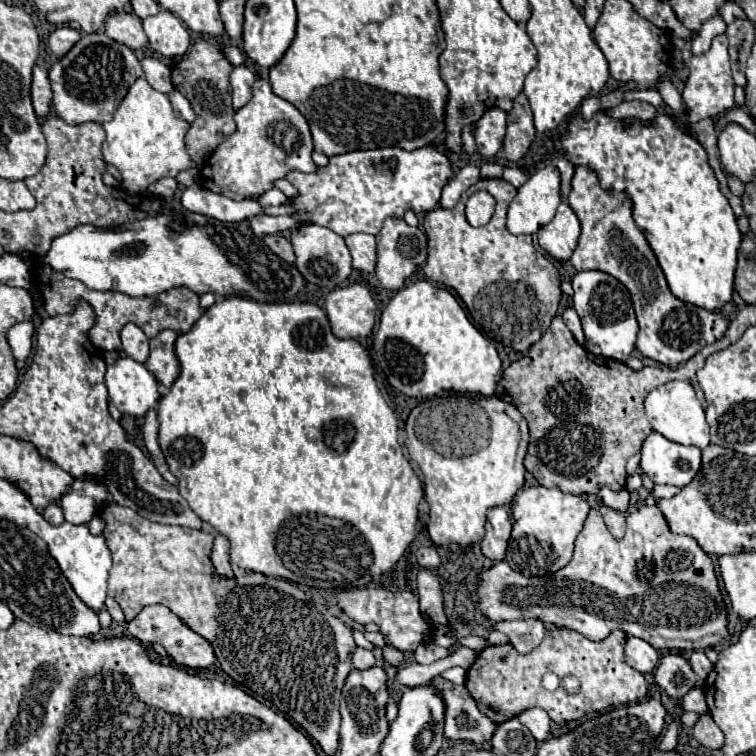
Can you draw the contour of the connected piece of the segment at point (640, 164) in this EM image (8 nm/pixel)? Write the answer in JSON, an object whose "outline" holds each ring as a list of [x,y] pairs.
{"outline":[[[596,113],[588,123],[576,117],[572,123],[568,123],[568,133],[564,137],[548,139],[546,145],[554,151],[562,151],[574,165],[592,167],[598,173],[604,189],[626,191],[632,197],[634,221],[654,249],[670,291],[678,299],[706,311],[720,311],[728,301],[732,301],[736,255],[742,239],[740,229],[728,199],[720,193],[718,179],[708,165],[704,147],[688,131],[678,129],[670,115],[658,115],[650,127],[622,127],[620,121],[600,113]]]}

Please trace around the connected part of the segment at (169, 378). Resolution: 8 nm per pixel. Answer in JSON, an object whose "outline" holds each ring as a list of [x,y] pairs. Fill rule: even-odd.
{"outline":[[[164,329],[154,339],[150,339],[150,357],[146,361],[146,367],[164,387],[170,387],[180,375],[180,363],[174,351],[176,339],[178,333],[172,329]]]}

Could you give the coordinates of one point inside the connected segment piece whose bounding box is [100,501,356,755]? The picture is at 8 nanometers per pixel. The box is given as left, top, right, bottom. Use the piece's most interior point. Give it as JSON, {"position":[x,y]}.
{"position":[275,640]}

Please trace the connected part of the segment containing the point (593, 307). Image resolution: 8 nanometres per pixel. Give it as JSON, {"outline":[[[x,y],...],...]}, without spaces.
{"outline":[[[582,271],[572,279],[574,309],[582,321],[584,345],[592,355],[626,363],[636,347],[638,321],[630,301],[630,293],[622,283],[602,271]]]}

